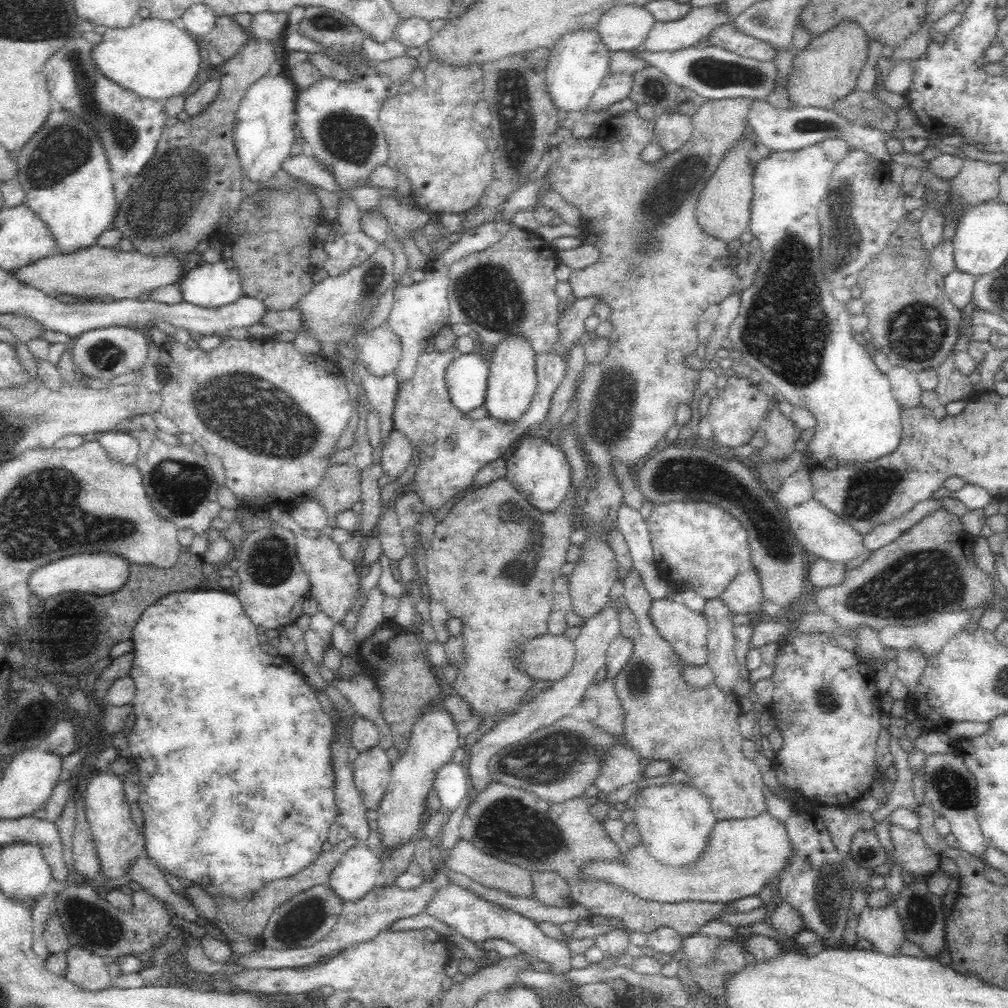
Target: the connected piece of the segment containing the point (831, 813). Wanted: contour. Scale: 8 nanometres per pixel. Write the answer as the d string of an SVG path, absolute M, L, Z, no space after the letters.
M853 804L848 806L816 805L815 810L826 823L832 833L832 841L836 843L838 851L846 856L856 832L874 832L878 825L871 812L856 808Z

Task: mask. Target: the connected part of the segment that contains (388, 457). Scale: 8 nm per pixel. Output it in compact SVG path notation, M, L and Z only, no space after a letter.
M392 430L382 447L381 464L387 469L390 482L396 482L414 460L413 446L403 434Z

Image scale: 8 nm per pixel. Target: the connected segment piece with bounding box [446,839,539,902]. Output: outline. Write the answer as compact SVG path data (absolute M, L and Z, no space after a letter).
M458 839L454 847L449 850L446 865L452 867L456 872L470 877L472 880L482 883L482 886L486 888L499 890L507 894L510 898L527 898L528 900L539 902L538 896L536 896L536 889L534 889L534 879L532 879L532 873L530 871L498 860L493 856L488 856L484 852L476 850L465 840Z

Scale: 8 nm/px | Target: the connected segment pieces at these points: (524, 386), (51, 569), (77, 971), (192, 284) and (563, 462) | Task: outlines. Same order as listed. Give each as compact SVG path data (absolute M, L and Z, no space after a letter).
M522 333L509 334L490 346L492 361L489 367L488 390L484 407L488 414L499 419L517 419L530 404L537 385L536 354L530 339Z
M81 552L70 554L52 562L46 562L31 575L29 586L33 600L38 594L40 598L48 598L62 591L92 592L92 594L113 593L128 583L131 576L132 564L122 553L110 552Z
M71 946L66 954L68 968L65 978L72 985L90 993L108 991L113 986L107 960L103 957L77 946Z
M202 262L197 267L187 271L179 284L185 302L202 306L206 309L218 309L229 306L246 295L242 286L242 276L240 276L238 269L235 267L226 268L224 262L218 262L218 264Z
M528 434L516 443L514 454L507 461L506 478L512 482L518 492L524 494L529 502L543 512L554 511L569 493L572 483L572 467L566 459L562 447L550 440L548 435Z

